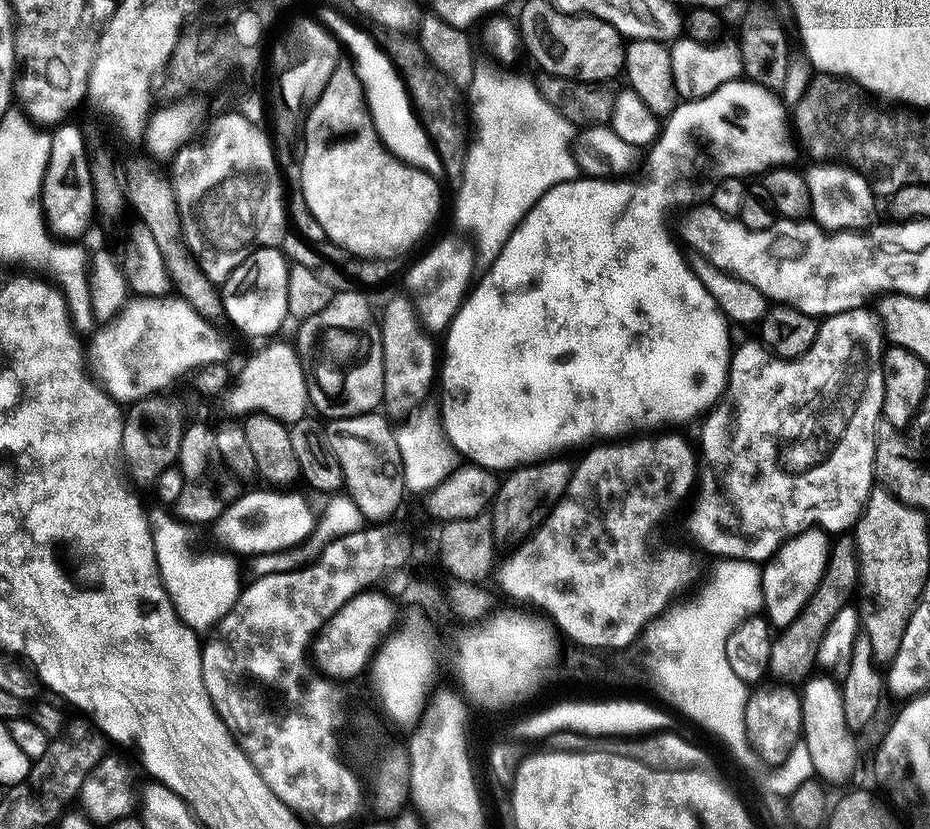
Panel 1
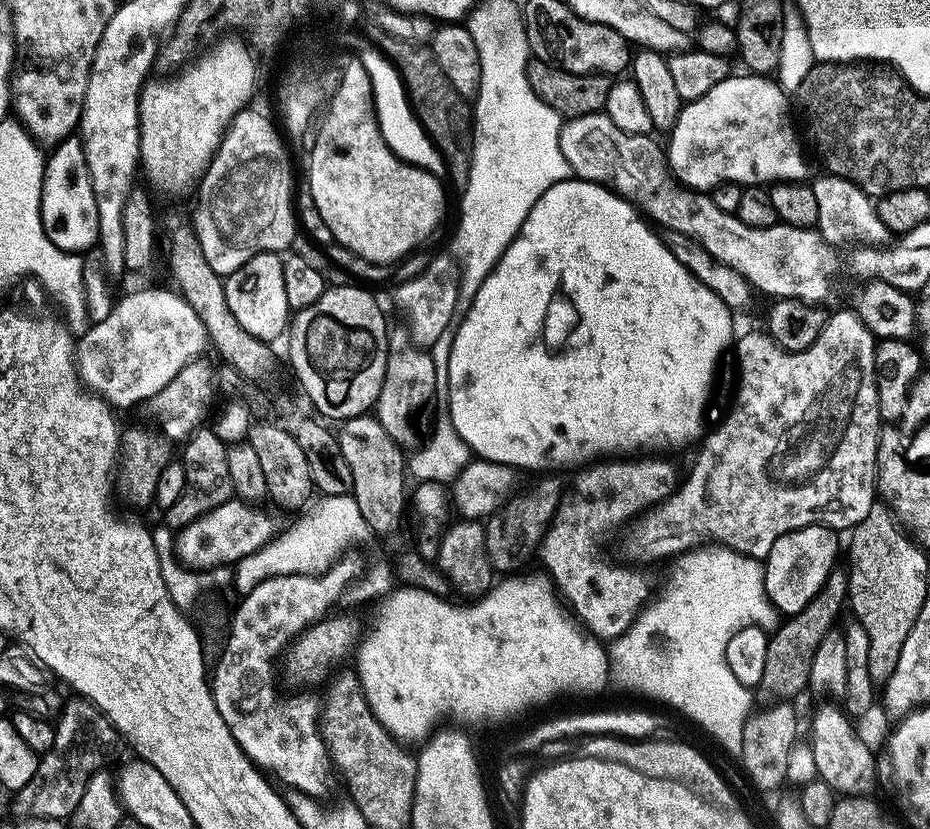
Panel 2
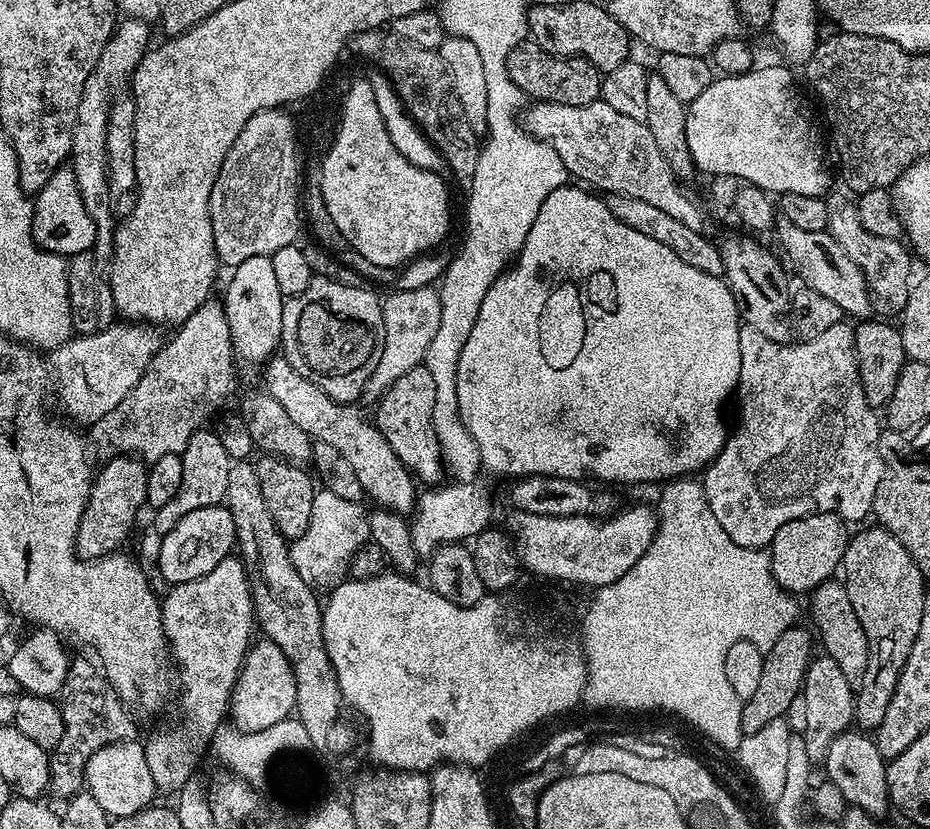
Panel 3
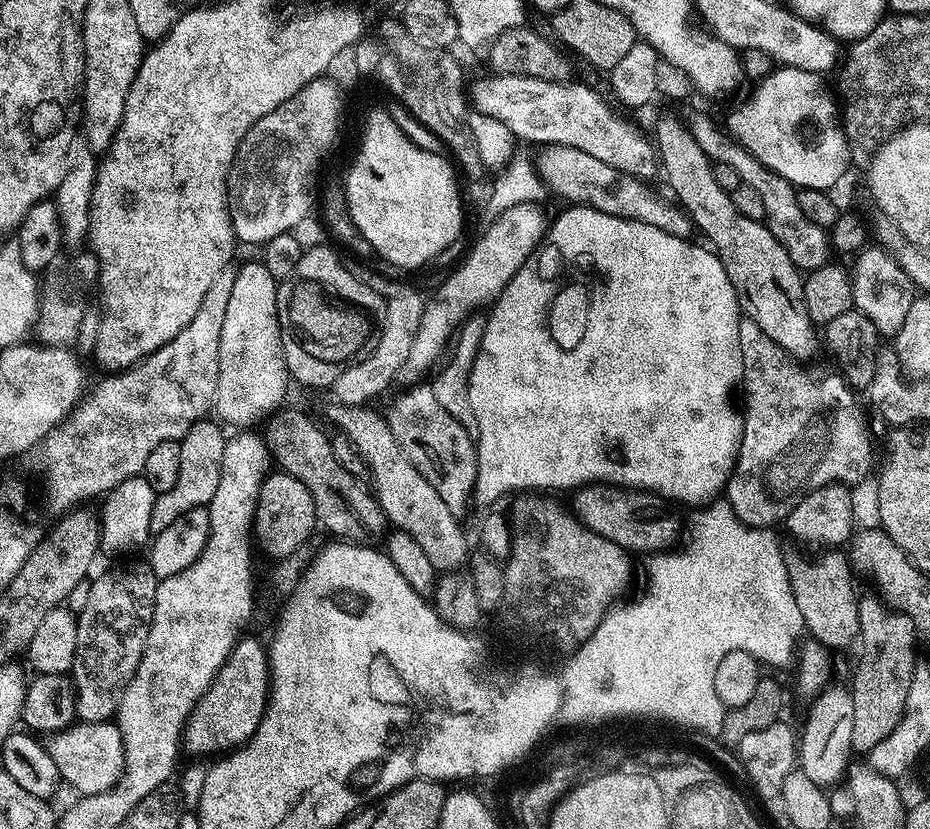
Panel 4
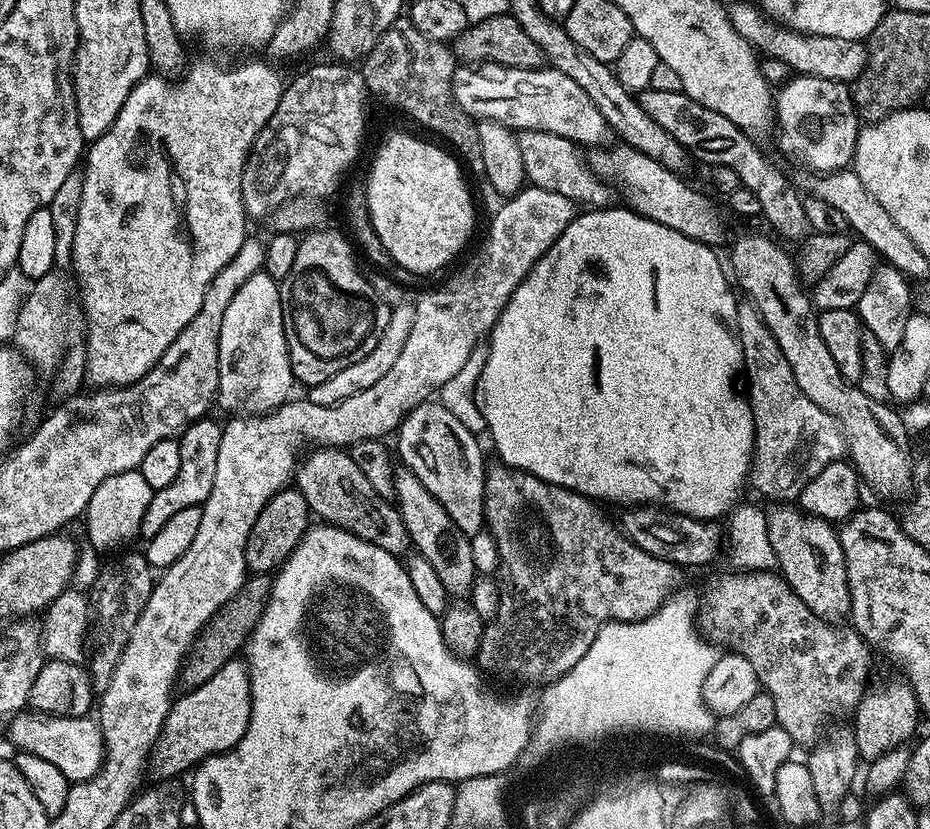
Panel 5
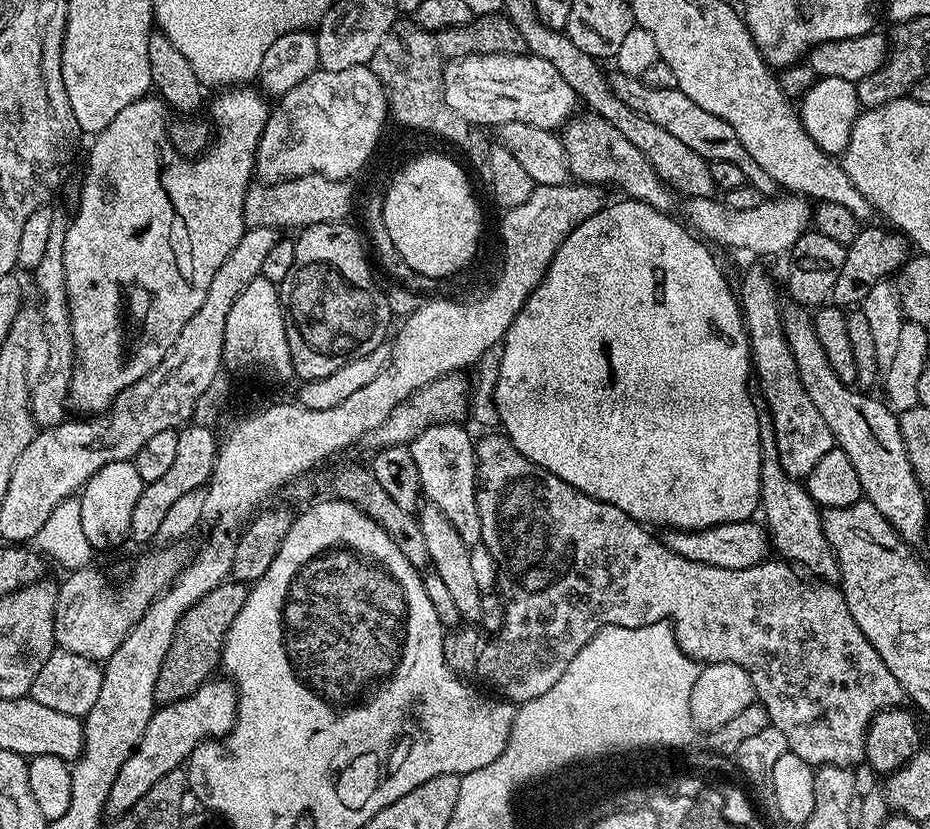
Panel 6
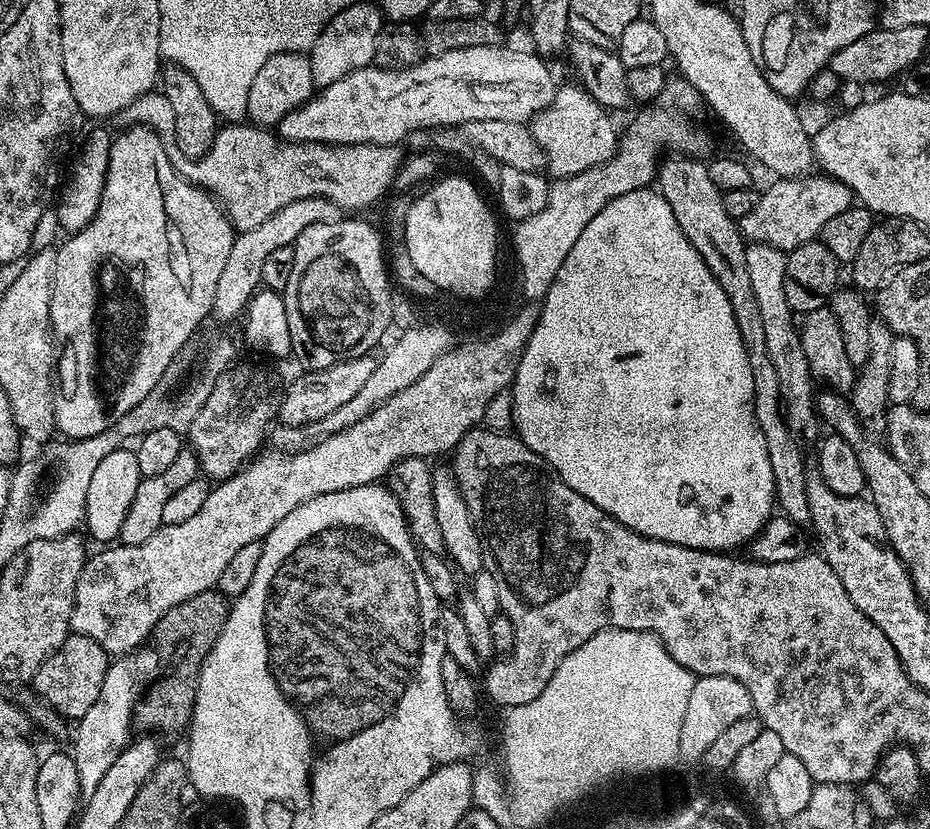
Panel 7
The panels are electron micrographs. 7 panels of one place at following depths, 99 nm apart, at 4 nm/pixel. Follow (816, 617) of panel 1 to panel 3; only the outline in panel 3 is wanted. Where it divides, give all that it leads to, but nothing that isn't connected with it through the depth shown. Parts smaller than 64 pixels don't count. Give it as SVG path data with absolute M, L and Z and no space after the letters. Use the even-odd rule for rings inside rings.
M800 627L788 628L782 634L782 638L778 638L778 642L774 642L774 646L764 652L760 685L757 687L756 693L750 694L750 698L744 701L742 710L744 736L762 730L762 726L767 726L770 722L785 719L789 715L787 712L791 710L792 703L795 700L797 703L801 699L808 665L814 659L814 651L812 652L814 636L809 629L808 633L806 629Z

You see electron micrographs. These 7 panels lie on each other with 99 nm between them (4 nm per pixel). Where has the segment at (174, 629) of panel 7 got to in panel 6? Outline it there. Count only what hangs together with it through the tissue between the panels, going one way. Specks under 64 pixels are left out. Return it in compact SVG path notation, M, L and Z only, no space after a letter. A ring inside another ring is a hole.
M225 582L202 597L194 606L190 606L186 614L182 614L182 618L176 624L176 633L172 636L173 649L178 650L175 656L177 655L176 664L180 667L180 677L176 680L176 688L181 697L190 695L193 688L200 687L215 673L212 672L215 668L217 671L221 667L224 639L234 618L238 618L248 594L249 589L245 585Z

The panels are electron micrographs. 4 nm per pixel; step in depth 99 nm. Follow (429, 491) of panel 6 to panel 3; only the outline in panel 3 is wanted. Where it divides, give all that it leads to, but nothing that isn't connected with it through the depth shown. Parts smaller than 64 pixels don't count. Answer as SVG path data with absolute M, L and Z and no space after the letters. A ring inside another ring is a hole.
M423 366L410 370L394 382L375 405L374 423L401 462L407 466L417 481L439 485L446 476L444 454L434 432L434 377Z

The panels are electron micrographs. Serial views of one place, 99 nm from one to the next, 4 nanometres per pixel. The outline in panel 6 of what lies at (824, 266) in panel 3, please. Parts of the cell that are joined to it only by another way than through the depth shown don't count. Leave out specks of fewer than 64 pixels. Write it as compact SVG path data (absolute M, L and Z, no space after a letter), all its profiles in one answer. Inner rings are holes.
M619 70L609 71L607 77L612 93L630 110L634 110L634 114L642 114L642 118L650 118L650 122L654 122L657 126L662 126L662 130L674 134L674 138L678 138L678 142L690 146L690 150L694 150L694 154L698 154L704 160L734 162L738 166L742 166L745 181L753 184L760 191L761 197L771 197L777 191L778 185L774 182L774 178L770 178L770 174L766 174L766 170L762 170L762 166L758 166L758 162L754 162L754 158L750 158L750 154L746 154L746 146L742 146L742 142L738 142L738 134L734 134L734 126L730 126L730 122L710 114L710 110L702 110L702 106L698 106L698 102L690 102L690 98L686 98L686 94L682 94L677 87L670 90L654 90L650 86L646 86L643 79L630 76Z

